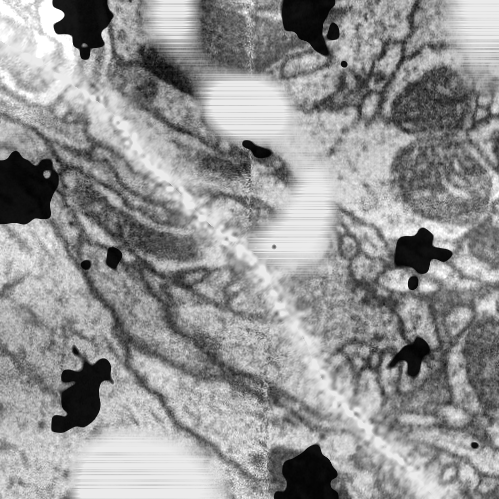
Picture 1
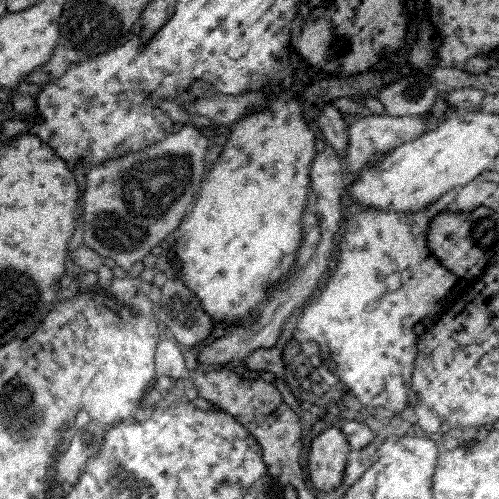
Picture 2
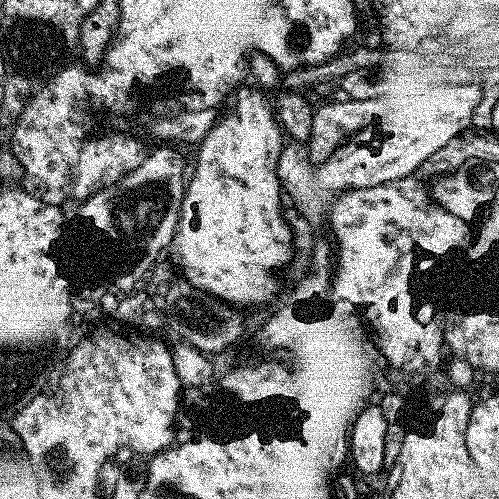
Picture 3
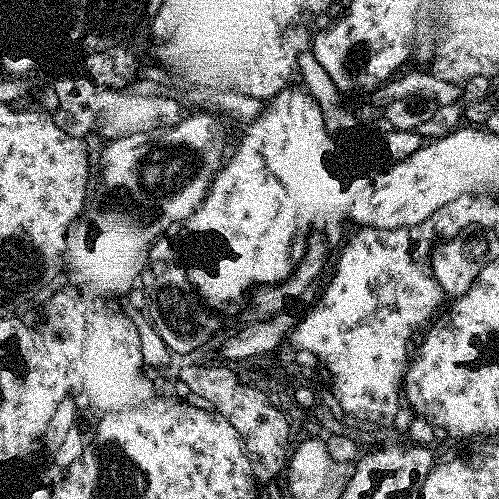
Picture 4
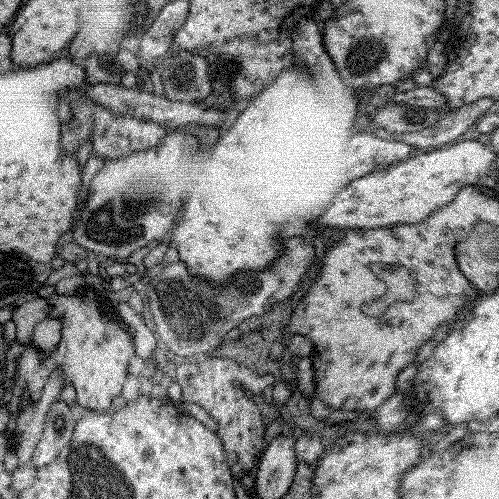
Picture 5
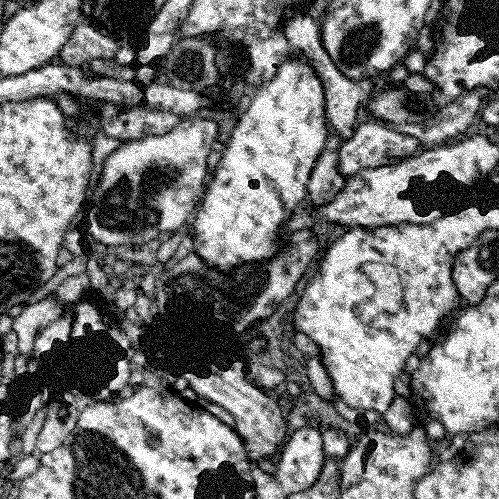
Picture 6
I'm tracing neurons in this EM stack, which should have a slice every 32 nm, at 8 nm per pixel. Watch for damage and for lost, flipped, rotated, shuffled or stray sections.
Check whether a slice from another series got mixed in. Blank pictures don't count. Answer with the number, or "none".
1

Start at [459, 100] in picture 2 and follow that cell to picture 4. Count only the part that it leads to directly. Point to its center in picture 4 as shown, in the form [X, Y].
[480, 112]

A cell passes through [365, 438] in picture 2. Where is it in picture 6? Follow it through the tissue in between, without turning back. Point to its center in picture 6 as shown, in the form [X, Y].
[336, 444]

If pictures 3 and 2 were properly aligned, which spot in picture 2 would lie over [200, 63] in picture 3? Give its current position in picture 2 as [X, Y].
[237, 47]

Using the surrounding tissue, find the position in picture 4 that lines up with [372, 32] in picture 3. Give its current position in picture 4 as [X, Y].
[428, 60]

